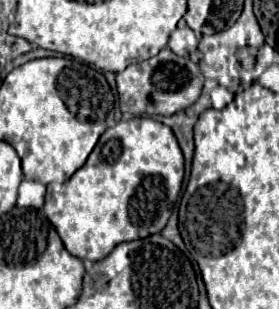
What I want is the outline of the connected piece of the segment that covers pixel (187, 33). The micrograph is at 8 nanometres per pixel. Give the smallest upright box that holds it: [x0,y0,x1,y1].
[168,18,198,57]

